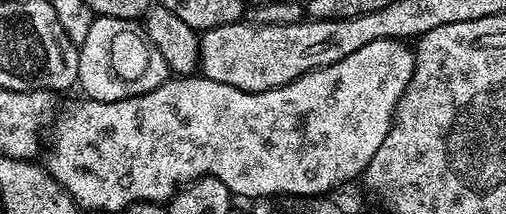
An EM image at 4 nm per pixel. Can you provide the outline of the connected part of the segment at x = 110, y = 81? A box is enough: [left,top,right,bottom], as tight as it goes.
[78,16,170,101]

